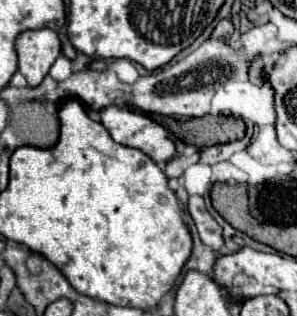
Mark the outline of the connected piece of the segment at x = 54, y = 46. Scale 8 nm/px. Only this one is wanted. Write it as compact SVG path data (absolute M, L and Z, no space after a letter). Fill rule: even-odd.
M30 29L16 37L18 71L28 79L28 85L40 85L48 69L62 53L58 33L52 29Z

